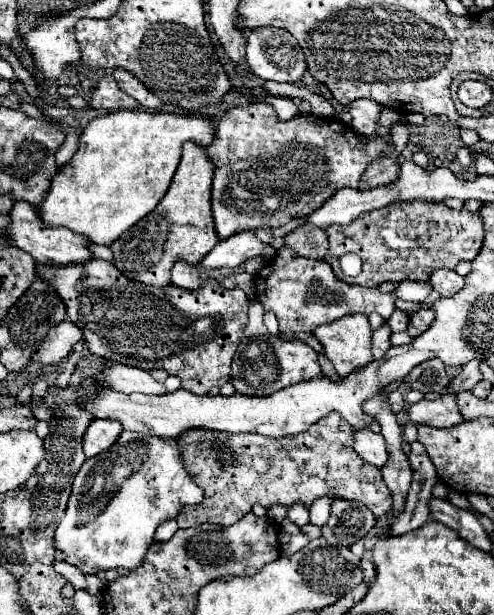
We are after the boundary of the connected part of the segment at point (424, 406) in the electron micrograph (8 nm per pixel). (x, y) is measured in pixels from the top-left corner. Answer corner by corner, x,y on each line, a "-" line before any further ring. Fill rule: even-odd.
445,393
441,399
423,399
411,405
407,411
407,419
429,427
453,427
457,423
463,423
463,415
459,413
455,393

